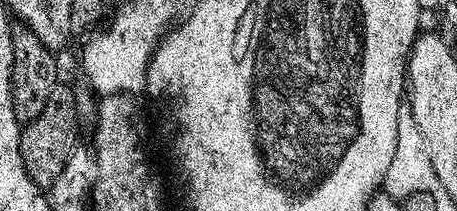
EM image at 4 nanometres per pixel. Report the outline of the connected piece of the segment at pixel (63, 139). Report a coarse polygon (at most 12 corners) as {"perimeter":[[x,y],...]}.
{"perimeter":[[64,83],[21,129],[21,159],[50,190],[77,148],[75,93]]}

